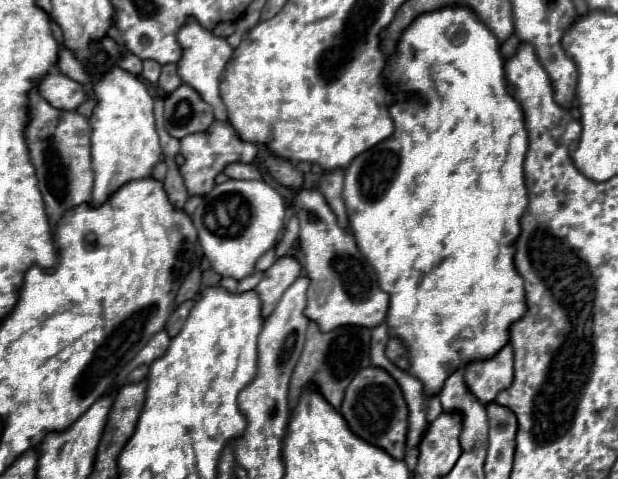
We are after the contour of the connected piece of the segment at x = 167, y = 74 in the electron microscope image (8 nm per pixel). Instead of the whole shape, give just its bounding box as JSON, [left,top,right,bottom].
[158,64,182,94]

